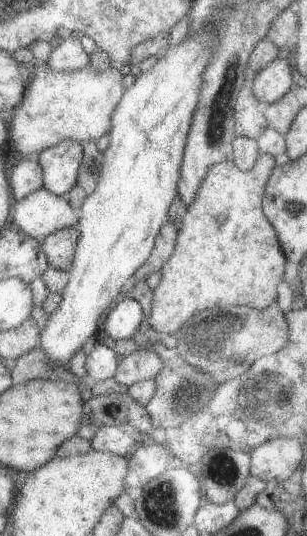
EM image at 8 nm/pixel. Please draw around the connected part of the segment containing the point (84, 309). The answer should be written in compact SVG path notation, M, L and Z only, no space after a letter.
M200 33L194 37L186 37L174 49L168 49L164 57L160 57L146 73L138 75L134 83L124 91L118 101L108 129L108 147L102 151L100 179L96 189L84 197L78 211L78 221L74 225L78 239L72 253L72 261L68 267L68 281L62 287L60 303L52 313L48 313L42 329L38 331L36 347L44 355L50 369L66 369L70 359L82 349L82 345L94 335L98 335L100 319L110 309L112 301L118 299L120 289L126 279L130 279L142 263L152 255L156 235L166 223L166 213L174 197L178 195L178 167L184 153L184 143L190 131L192 113L198 105L202 73L212 55L212 47L216 43L214 33Z

